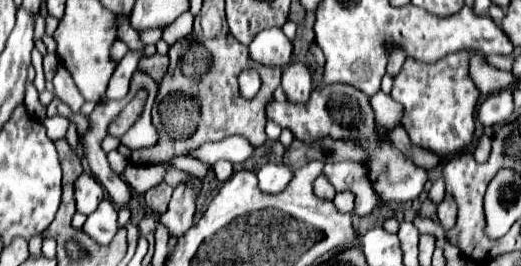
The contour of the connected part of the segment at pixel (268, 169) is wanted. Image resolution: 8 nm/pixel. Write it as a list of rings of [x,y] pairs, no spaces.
[[[265,163],[257,171],[257,179],[263,193],[281,193],[281,189],[285,189],[285,185],[293,179],[293,171],[281,163]]]

